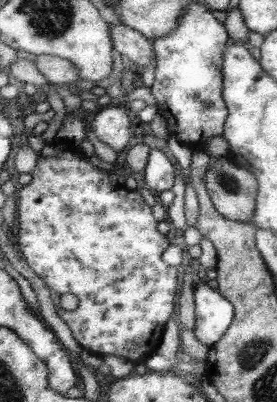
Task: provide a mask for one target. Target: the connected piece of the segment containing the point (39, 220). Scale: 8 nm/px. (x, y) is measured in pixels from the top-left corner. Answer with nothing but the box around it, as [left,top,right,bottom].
[19,138,179,364]

